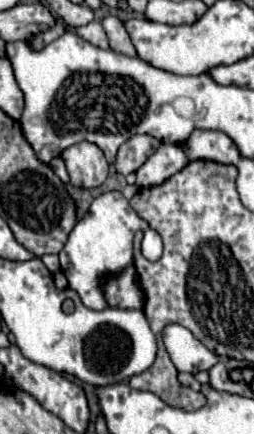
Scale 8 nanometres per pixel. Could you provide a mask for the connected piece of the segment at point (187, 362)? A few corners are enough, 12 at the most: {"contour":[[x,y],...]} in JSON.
{"contour":[[181,325],[163,343],[181,373],[209,371],[219,361]]}

